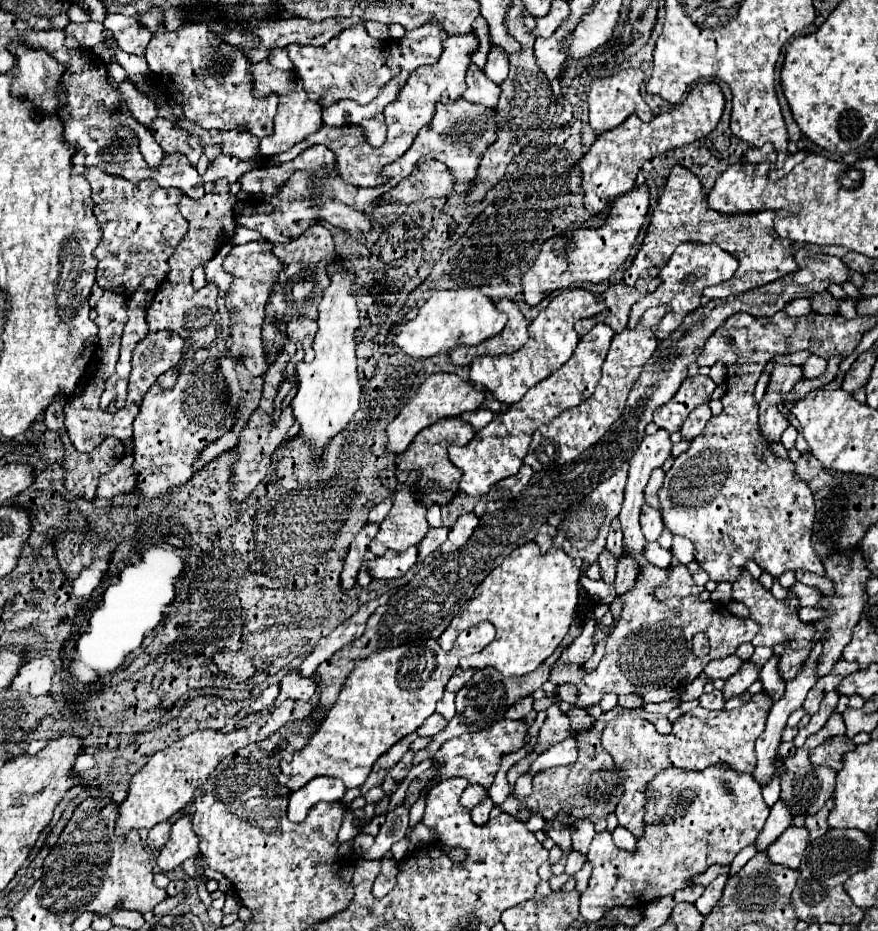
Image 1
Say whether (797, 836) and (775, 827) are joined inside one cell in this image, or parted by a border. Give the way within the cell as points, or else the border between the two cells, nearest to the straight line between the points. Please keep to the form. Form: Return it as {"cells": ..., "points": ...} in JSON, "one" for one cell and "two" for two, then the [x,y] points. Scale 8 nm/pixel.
{"cells":"two","points":[[766,852],[766,849],[791,826]]}

